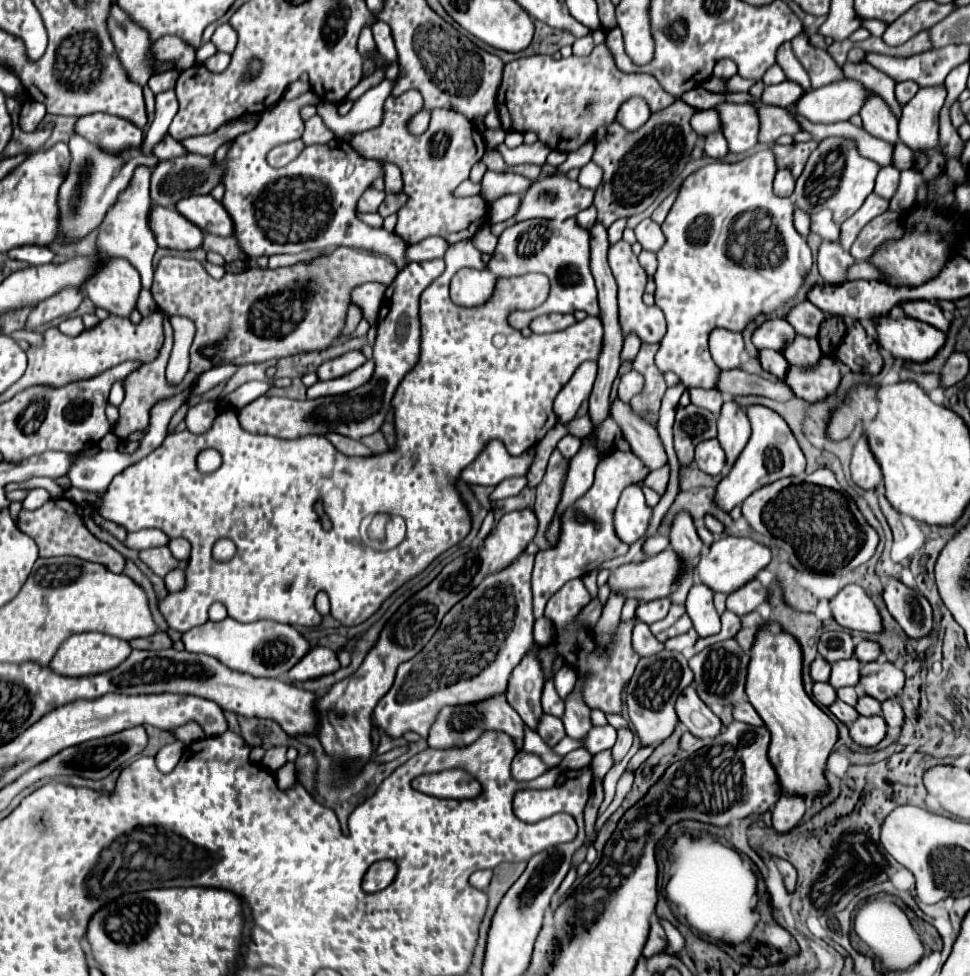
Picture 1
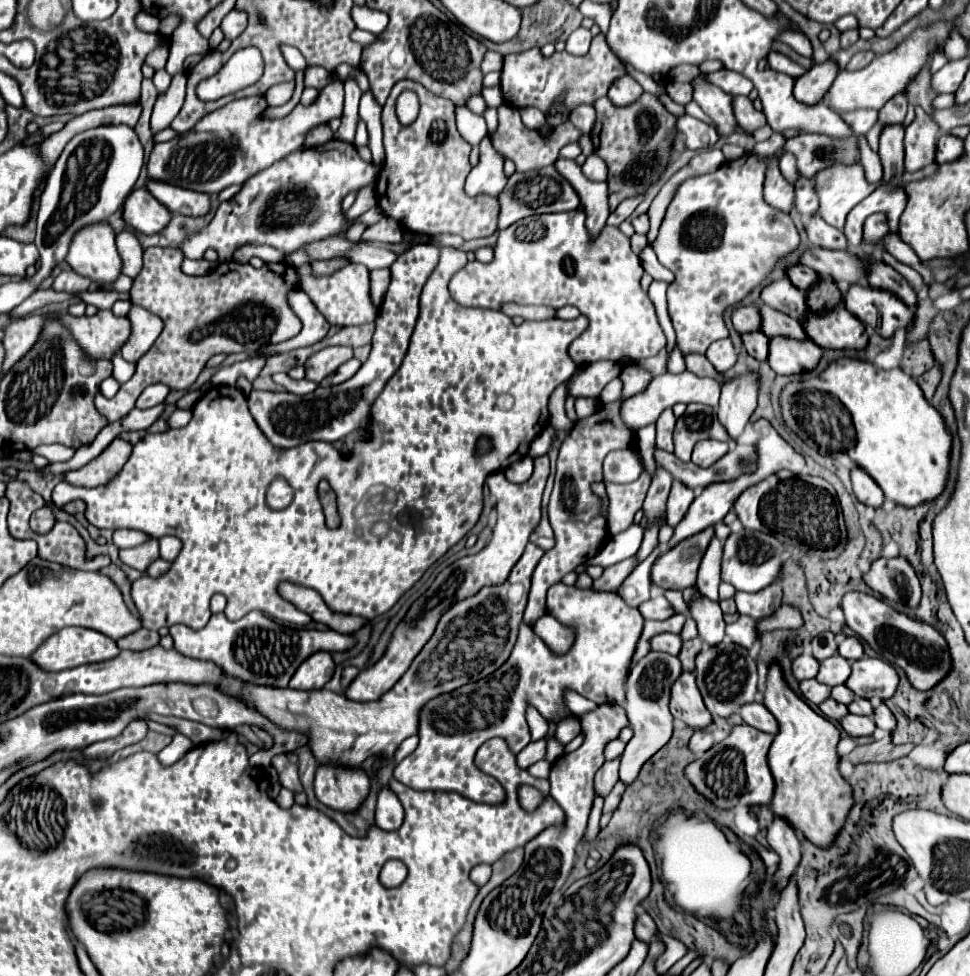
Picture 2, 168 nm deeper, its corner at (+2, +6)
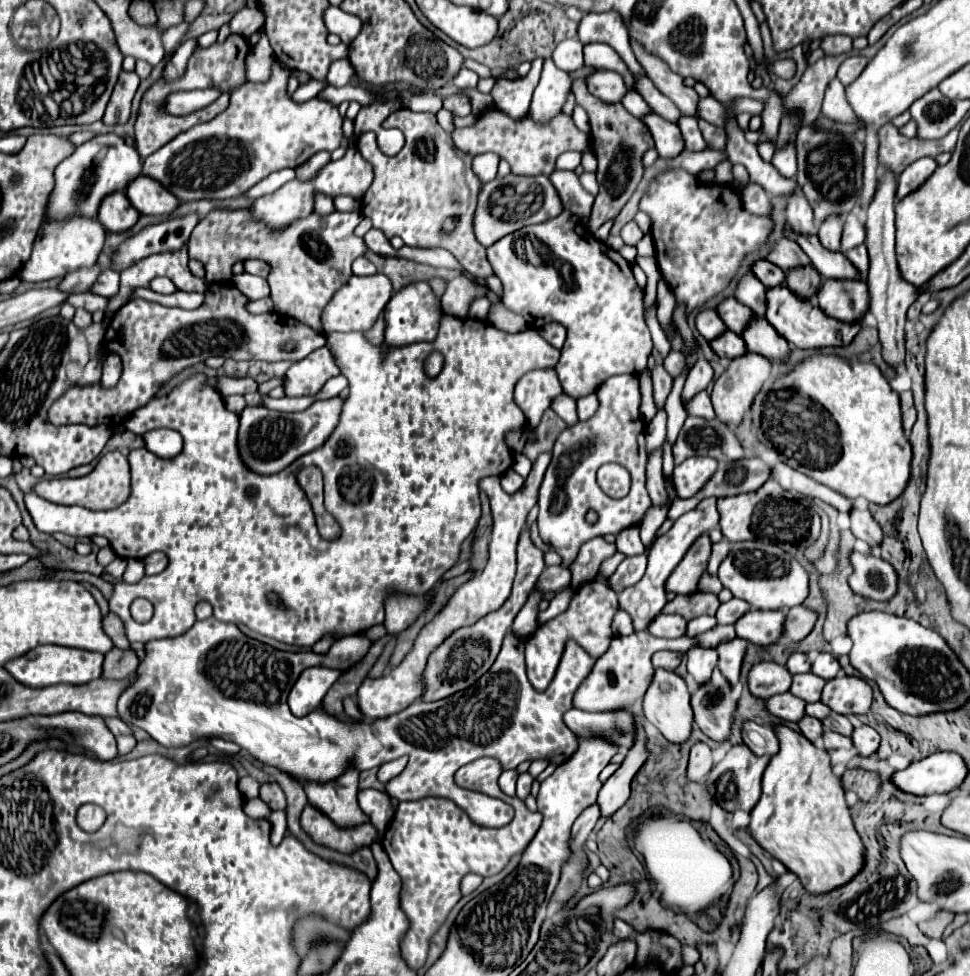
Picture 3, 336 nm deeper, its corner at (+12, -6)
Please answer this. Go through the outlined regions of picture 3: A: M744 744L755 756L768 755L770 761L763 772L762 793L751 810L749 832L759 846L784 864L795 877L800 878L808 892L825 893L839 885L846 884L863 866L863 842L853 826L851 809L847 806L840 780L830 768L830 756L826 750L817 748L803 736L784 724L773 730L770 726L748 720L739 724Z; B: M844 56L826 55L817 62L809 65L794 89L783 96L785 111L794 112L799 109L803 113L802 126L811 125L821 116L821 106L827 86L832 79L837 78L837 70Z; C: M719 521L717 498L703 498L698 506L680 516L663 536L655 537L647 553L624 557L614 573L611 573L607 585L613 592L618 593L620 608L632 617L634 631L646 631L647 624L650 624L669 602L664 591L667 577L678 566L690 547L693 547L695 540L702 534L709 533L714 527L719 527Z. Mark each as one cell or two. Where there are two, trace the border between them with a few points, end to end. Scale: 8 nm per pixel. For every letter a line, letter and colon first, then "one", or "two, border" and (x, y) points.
A: two, border (775, 729), (778, 749), (770, 757)
B: one
C: two, border (647, 553), (644, 573), (637, 581), (618, 594)

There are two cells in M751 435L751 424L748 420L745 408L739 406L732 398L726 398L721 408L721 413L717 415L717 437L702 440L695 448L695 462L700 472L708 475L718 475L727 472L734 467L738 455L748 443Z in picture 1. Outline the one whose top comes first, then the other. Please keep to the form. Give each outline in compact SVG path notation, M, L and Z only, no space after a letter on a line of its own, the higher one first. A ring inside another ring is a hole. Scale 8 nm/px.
M726 398L721 413L717 415L717 439L725 453L725 472L734 467L750 435L751 424L745 408L732 398Z
M717 437L699 442L695 448L694 460L701 473L718 475L725 472L725 453Z

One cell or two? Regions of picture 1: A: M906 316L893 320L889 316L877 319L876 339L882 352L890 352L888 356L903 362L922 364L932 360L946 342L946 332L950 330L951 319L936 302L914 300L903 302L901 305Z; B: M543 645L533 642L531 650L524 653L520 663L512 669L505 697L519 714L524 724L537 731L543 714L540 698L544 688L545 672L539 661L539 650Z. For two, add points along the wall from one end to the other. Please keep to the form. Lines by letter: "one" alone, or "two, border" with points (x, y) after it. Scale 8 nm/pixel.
A: two, border (905, 317), (908, 316), (920, 321), (926, 321), (945, 333)
B: one

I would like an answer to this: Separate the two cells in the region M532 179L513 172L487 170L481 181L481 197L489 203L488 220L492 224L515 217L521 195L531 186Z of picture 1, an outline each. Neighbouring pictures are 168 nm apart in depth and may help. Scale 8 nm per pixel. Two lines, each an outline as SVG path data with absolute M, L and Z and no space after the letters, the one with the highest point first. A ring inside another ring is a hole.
M487 170L481 181L481 197L486 203L495 202L498 197L507 194L523 195L527 187L531 186L532 179L525 178L513 172L493 172Z
M507 194L502 198L498 197L495 202L489 203L488 220L496 224L515 217L519 203L521 203L521 195Z

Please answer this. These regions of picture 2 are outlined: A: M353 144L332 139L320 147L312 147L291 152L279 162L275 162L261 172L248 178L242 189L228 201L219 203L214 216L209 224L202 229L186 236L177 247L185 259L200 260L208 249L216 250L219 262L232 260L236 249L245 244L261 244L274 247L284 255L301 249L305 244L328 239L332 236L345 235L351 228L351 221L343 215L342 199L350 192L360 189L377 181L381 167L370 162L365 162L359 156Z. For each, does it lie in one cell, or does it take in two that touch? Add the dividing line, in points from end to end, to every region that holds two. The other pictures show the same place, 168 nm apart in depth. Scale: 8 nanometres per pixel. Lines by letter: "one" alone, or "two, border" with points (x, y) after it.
A: one

